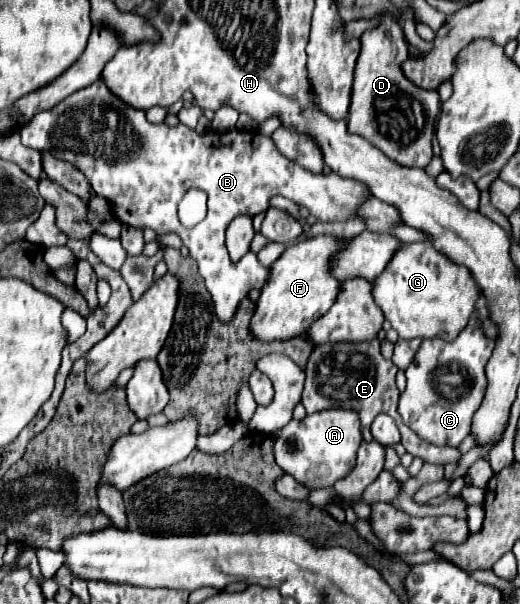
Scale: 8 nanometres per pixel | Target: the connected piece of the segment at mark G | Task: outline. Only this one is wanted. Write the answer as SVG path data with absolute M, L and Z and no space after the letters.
M426 242L402 244L388 268L374 280L374 300L402 340L454 340L476 310L480 288L466 266L458 266Z

